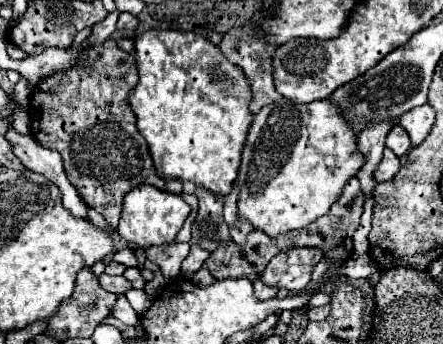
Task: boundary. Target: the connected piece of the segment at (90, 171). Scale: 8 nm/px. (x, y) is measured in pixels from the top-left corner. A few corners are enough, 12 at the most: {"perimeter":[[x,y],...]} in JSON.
{"perimeter":[[109,37],[37,87],[31,132],[117,227],[161,179],[127,103],[133,55]]}

